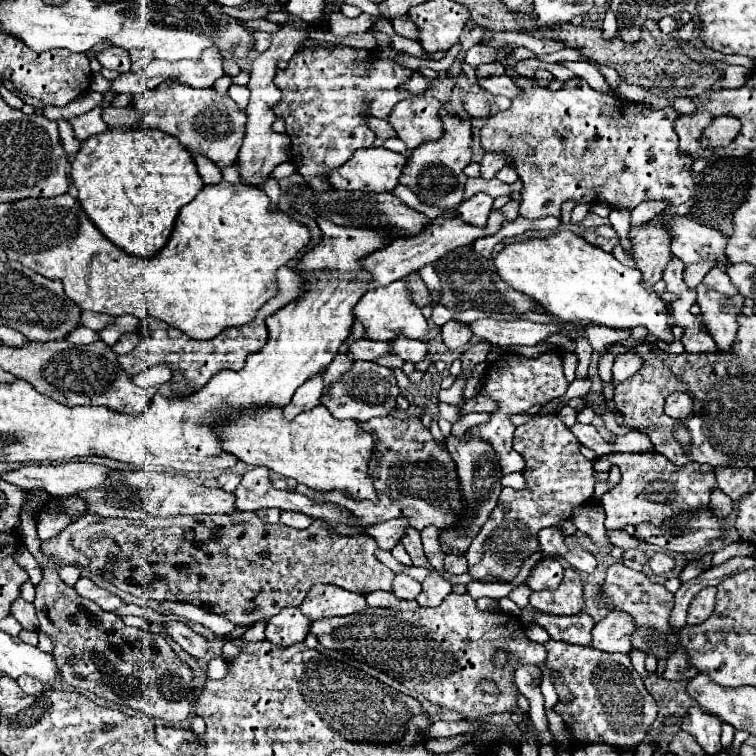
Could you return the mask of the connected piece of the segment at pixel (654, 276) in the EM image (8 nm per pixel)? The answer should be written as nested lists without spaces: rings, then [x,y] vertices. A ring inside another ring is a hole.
[[[658,214],[656,220],[640,224],[630,230],[630,256],[636,262],[636,268],[642,272],[642,282],[650,290],[658,280],[662,280],[662,270],[670,262],[670,234],[666,232],[664,222],[672,214]]]

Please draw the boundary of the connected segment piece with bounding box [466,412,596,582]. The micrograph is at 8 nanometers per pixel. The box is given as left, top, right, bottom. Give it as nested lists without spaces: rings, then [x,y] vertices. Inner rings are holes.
[[[556,412],[534,416],[526,424],[516,426],[514,450],[526,460],[526,488],[502,488],[498,506],[466,552],[468,572],[474,578],[486,578],[488,574],[494,574],[506,582],[516,578],[522,562],[538,550],[538,530],[554,526],[560,520],[568,520],[572,510],[594,494],[596,480],[592,462],[582,456],[578,438]]]

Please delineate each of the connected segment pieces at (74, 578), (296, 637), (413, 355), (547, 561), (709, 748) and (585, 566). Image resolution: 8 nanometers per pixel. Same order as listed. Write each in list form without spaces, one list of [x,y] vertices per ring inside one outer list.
[[[62,566],[62,568],[60,568],[60,578],[62,578],[70,588],[78,582],[80,576],[82,576],[82,572],[80,572],[76,566]]]
[[[286,608],[268,620],[266,640],[278,646],[290,646],[302,642],[310,632],[310,620],[298,608]]]
[[[394,338],[392,354],[400,356],[404,362],[418,364],[428,354],[428,346],[420,340],[412,340],[412,338]]]
[[[542,558],[536,562],[528,576],[528,586],[532,590],[554,590],[562,580],[562,564],[556,558]]]
[[[690,708],[686,712],[682,730],[690,732],[706,754],[718,754],[718,750],[724,750],[720,744],[720,720],[700,708]]]
[[[570,548],[570,552],[564,556],[564,560],[576,568],[576,570],[582,570],[582,572],[594,572],[596,570],[596,558],[586,552],[584,548]]]

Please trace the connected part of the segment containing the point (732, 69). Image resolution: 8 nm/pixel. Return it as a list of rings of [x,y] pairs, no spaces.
[[[728,66],[722,80],[720,80],[720,86],[722,88],[738,88],[742,84],[746,84],[746,80],[750,78],[752,70],[750,68],[744,68],[744,66]]]

